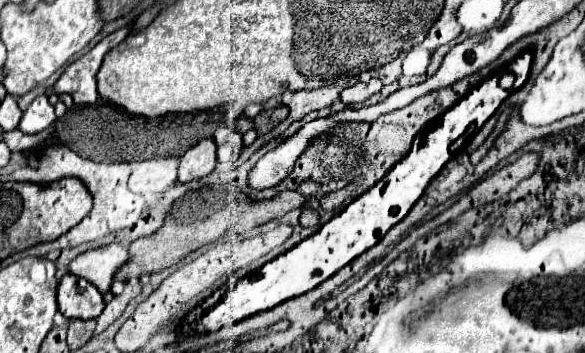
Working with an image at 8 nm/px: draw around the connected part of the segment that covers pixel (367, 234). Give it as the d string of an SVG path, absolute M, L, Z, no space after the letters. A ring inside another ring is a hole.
M525 52L517 56L511 64L507 64L499 74L487 78L483 84L475 86L455 108L447 110L439 120L433 120L413 142L409 154L387 172L379 184L375 184L371 190L367 190L363 196L355 198L347 208L343 208L339 214L335 214L327 224L321 226L319 232L305 238L291 250L283 252L275 260L267 262L261 270L249 274L247 278L239 280L233 288L227 284L219 288L213 296L209 296L199 308L195 308L183 326L183 332L209 332L219 330L227 324L235 324L255 312L273 308L289 298L295 298L299 294L305 294L313 288L317 288L321 282L331 278L337 270L341 270L345 264L349 264L353 258L375 246L397 222L401 222L407 212L413 208L413 204L423 196L425 188L433 182L433 178L443 170L443 166L455 158L455 154L461 152L465 144L473 140L473 136L481 130L481 126L495 114L495 110L501 106L501 102L521 88L531 72L531 54ZM503 72L509 72L515 76L515 82L509 90L499 86L499 78Z

